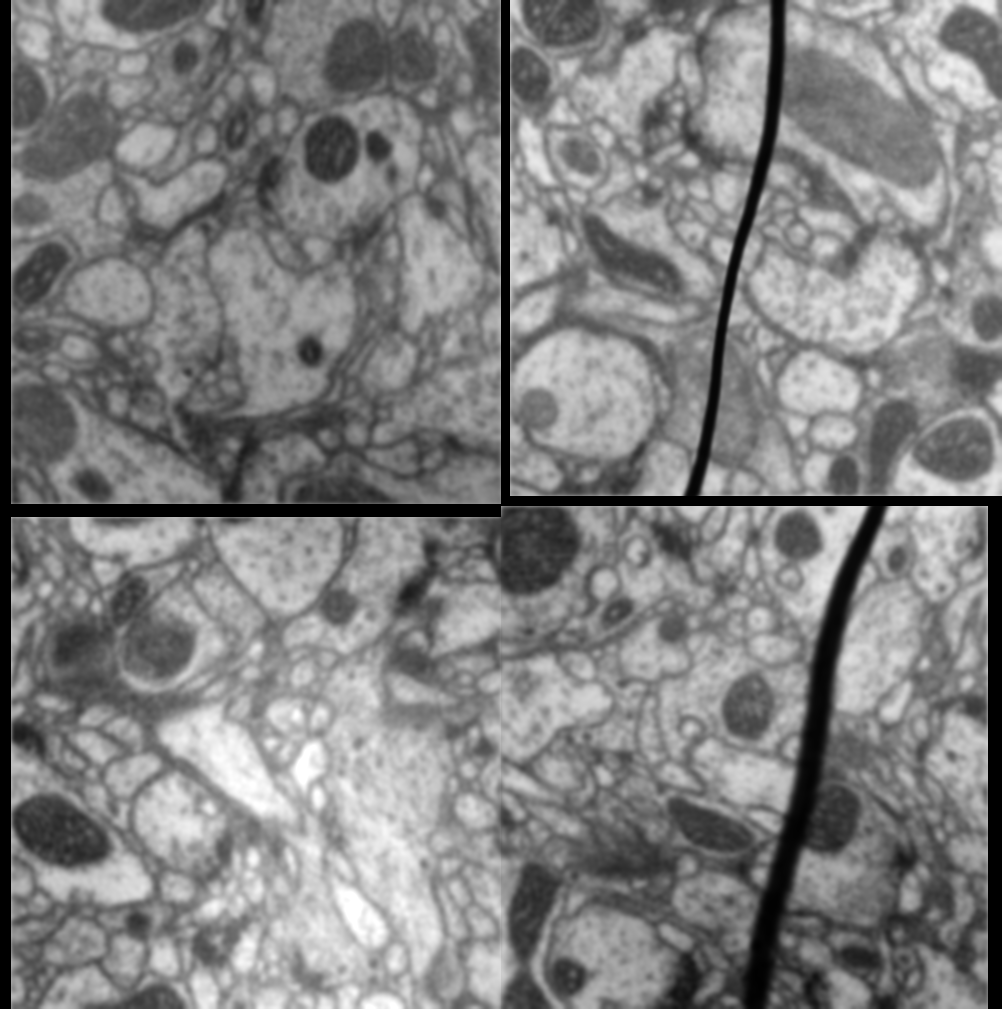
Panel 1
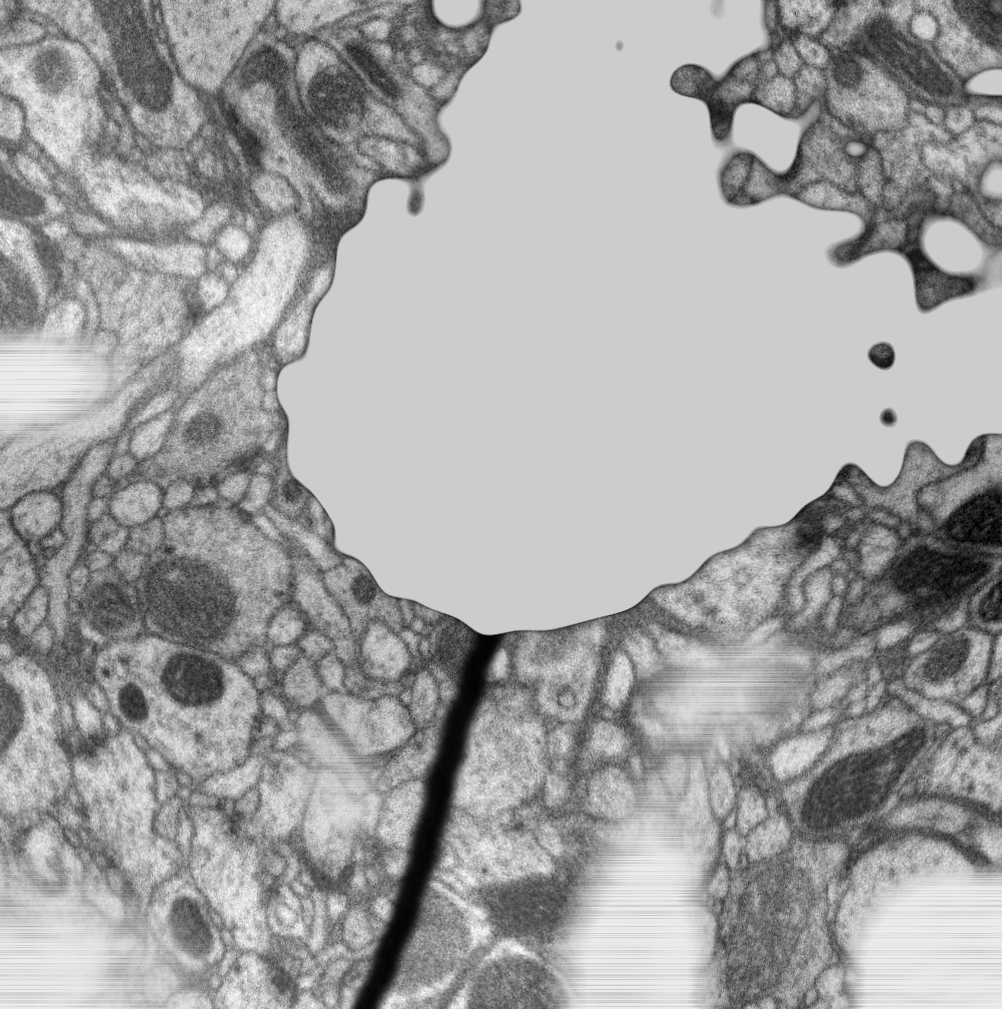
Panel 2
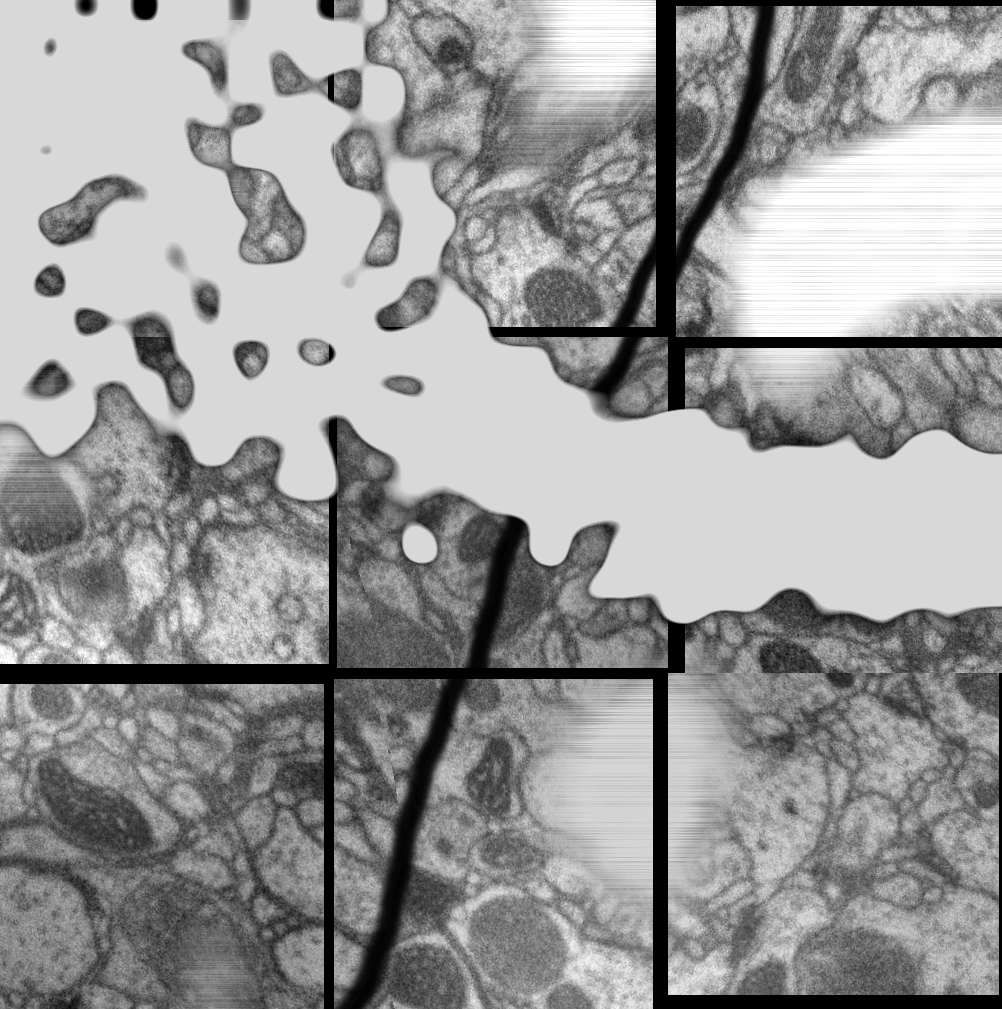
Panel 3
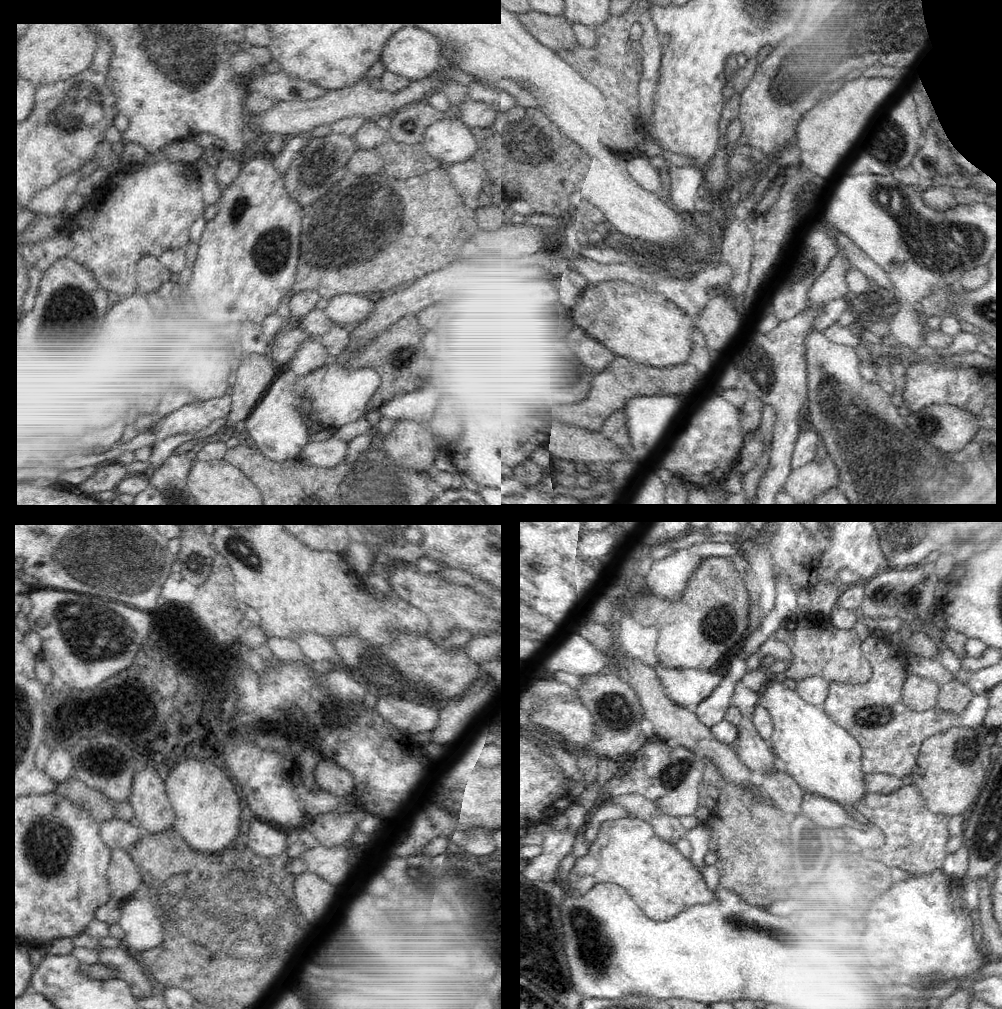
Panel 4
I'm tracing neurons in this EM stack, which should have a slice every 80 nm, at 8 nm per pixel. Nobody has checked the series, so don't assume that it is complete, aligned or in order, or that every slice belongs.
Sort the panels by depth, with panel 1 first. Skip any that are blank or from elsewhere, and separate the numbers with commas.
1, 3, 2, 4

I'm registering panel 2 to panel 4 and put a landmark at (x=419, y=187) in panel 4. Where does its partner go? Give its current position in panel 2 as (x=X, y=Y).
(x=176, y=538)

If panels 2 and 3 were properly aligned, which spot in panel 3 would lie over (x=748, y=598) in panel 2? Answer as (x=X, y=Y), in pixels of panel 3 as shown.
(x=245, y=641)

